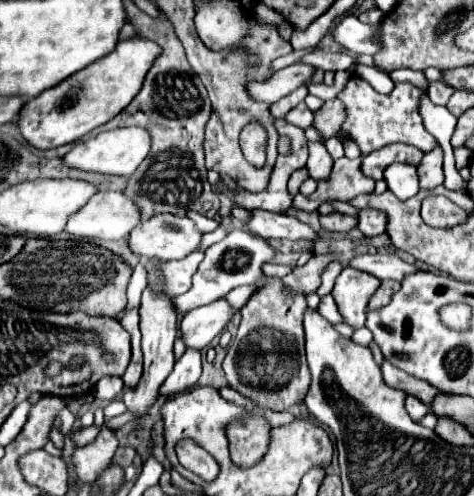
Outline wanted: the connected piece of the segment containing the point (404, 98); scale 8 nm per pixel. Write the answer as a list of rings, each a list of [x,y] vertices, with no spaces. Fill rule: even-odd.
[[[353,75],[345,85],[345,89],[339,93],[339,99],[347,107],[347,121],[341,131],[359,143],[363,155],[397,141],[413,145],[423,153],[429,153],[437,145],[437,141],[423,127],[423,119],[419,113],[419,103],[423,93],[425,93],[423,89],[403,81],[403,83],[395,83],[395,89],[389,95],[383,95],[383,93],[377,93],[365,79],[361,79],[359,75]]]

